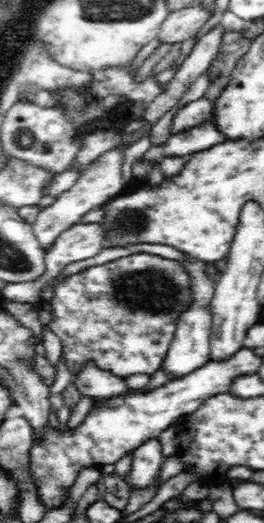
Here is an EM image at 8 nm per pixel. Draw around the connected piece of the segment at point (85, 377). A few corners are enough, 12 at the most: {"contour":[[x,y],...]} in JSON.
{"contour":[[91,362],[77,375],[81,396],[111,399],[129,391],[125,379]]}

